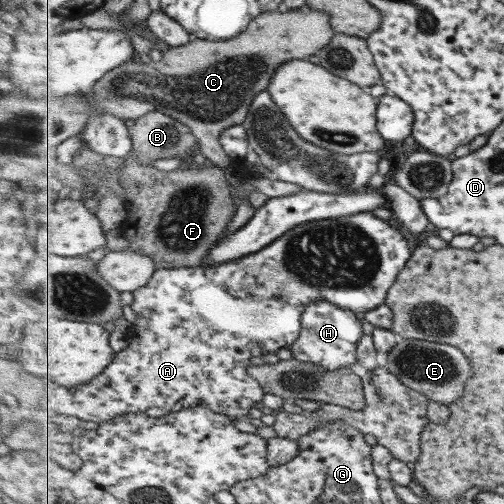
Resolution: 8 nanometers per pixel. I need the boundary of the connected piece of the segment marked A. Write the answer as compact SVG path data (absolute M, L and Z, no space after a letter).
M360 212L353 216L340 216L339 218L328 218L327 220L312 220L305 224L300 224L297 228L290 230L281 236L273 244L265 247L259 252L249 254L243 258L229 261L227 264L219 264L213 268L182 267L177 269L157 269L153 278L147 286L139 288L133 292L134 301L130 305L136 315L136 322L129 326L127 331L128 346L116 353L113 362L95 379L89 383L80 384L76 387L59 386L54 395L44 394L41 399L35 402L35 414L42 418L47 418L47 410L51 410L52 422L67 422L72 418L79 418L83 421L91 420L96 423L103 423L117 416L129 414L130 412L145 412L149 408L164 408L170 412L179 412L187 408L193 408L199 404L208 405L215 412L223 413L233 418L245 420L249 410L263 400L265 389L260 381L255 380L249 373L253 356L263 356L265 353L276 353L279 348L291 348L292 344L300 338L302 318L305 308L309 303L316 300L326 300L336 304L338 307L349 309L360 315L372 311L386 303L390 288L396 283L400 272L412 259L414 250L409 248L409 240L393 228L387 221L377 218L371 212Z

